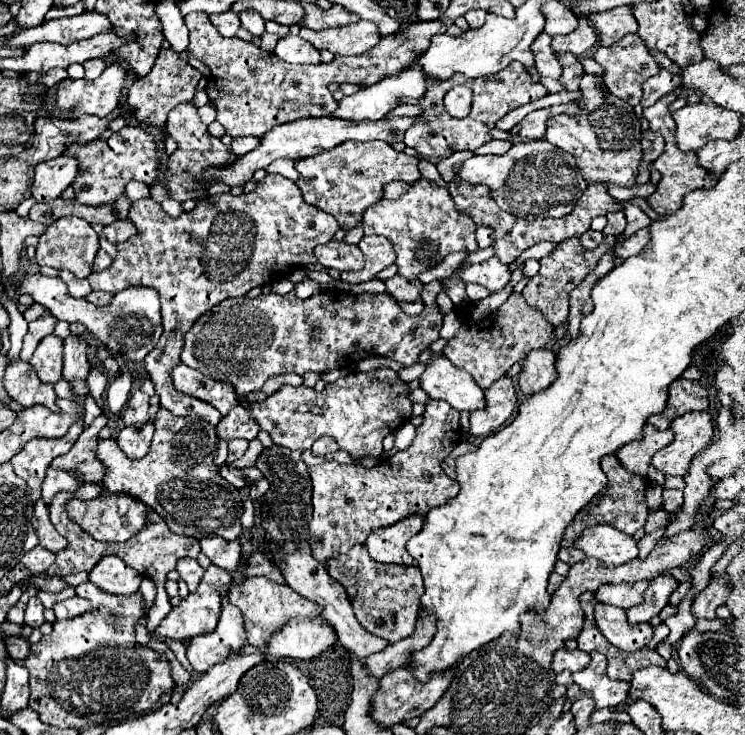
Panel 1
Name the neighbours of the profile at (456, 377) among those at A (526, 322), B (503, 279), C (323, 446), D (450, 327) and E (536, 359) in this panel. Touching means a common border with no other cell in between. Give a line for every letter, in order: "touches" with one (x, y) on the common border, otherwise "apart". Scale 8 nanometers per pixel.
A: touches (466, 371)
B: apart
C: apart
D: apart
E: apart

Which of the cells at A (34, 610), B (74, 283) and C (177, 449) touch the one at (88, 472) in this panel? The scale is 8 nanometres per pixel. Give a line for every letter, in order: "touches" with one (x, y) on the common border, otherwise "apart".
A: apart
B: apart
C: touches (100, 461)

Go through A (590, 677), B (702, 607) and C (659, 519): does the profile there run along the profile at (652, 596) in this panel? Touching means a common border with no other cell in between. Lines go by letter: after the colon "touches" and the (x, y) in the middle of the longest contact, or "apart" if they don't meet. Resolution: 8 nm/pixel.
A: apart
B: apart
C: apart

